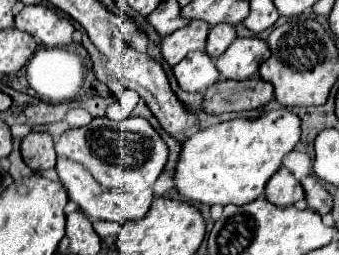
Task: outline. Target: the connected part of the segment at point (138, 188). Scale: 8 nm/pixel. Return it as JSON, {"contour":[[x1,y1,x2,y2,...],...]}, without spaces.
{"contour":[[95,117,89,125,69,129,55,143,57,173,69,199,75,201,89,219,133,221,141,219,153,201,153,183,161,175,169,151,159,133,143,117,111,121]]}

